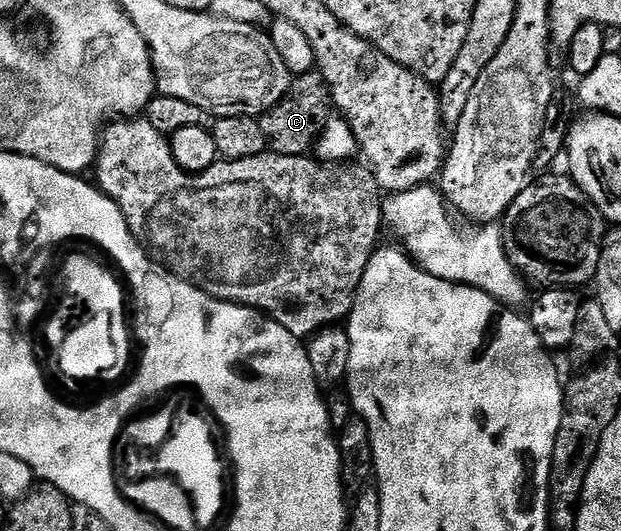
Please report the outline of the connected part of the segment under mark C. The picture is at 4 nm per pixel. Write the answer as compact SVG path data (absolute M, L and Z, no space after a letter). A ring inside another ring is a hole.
M301 74L290 83L289 93L271 111L260 117L260 122L272 151L279 153L280 156L303 156L314 151L317 139L321 137L321 132L327 126L329 117L334 115L334 112L333 93L328 82L319 74Z

